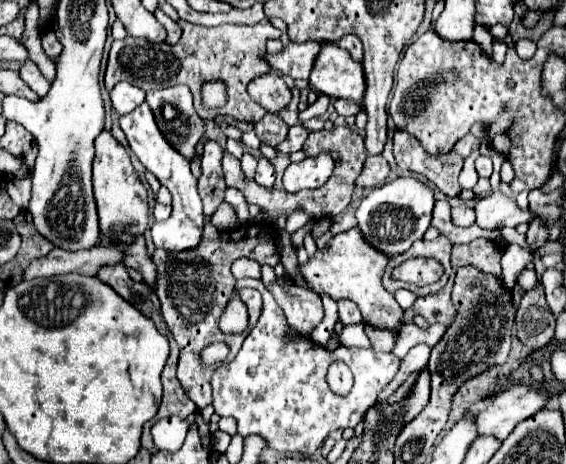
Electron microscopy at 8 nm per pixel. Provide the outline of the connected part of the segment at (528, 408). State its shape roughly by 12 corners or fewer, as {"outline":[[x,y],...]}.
{"outline":[[516,384],[476,414],[478,436],[502,442],[546,406],[540,388]]}

